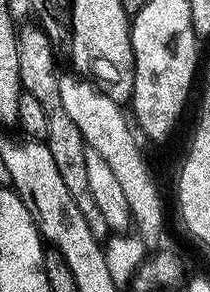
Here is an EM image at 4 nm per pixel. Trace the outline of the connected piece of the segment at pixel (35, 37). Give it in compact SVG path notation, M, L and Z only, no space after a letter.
M41 26L22 27L18 32L18 48L20 49L20 77L25 94L36 97L40 105L44 105L44 113L48 113L48 137L46 146L52 149L52 157L60 168L60 177L64 177L64 185L68 185L68 193L72 193L72 201L84 213L84 221L88 221L88 229L92 229L99 241L109 240L112 232L108 221L104 221L104 213L100 213L96 201L92 197L92 189L88 182L88 150L86 141L76 127L75 122L68 117L60 97L60 70L54 60L55 40L42 30Z

